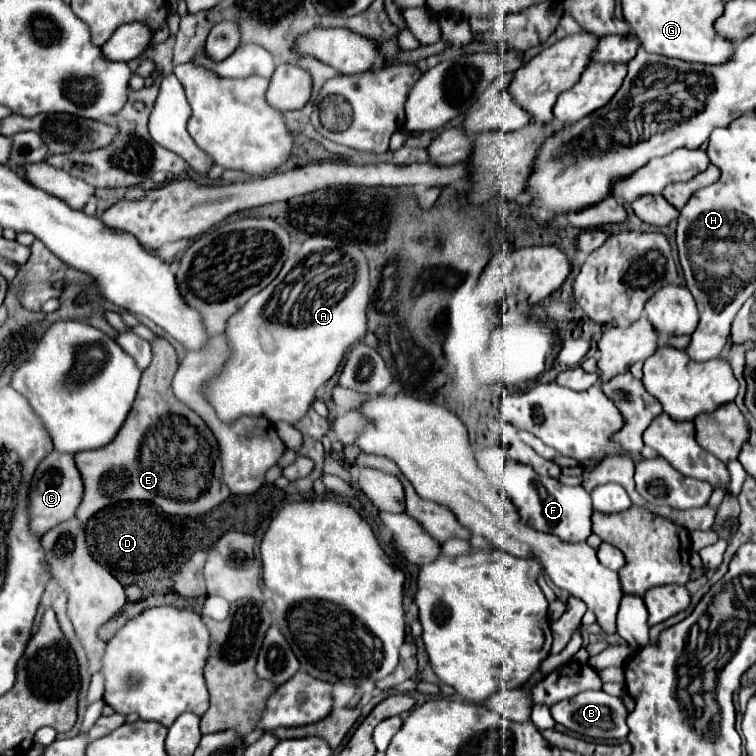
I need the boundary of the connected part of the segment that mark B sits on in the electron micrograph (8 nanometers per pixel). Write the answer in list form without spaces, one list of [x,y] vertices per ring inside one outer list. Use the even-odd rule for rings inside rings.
[[[585,691],[569,701],[559,701],[551,707],[551,717],[565,729],[591,739],[625,739],[629,727],[625,723],[627,711],[619,697],[609,697],[605,691]]]

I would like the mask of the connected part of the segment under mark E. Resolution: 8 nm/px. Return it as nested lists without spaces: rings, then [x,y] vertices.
[[[157,337],[153,343],[153,361],[143,371],[137,399],[117,437],[93,451],[75,455],[77,467],[85,481],[85,497],[75,517],[85,523],[99,509],[117,501],[151,501],[167,515],[197,517],[221,505],[229,495],[229,487],[221,477],[221,457],[215,435],[209,425],[171,391],[171,379],[179,367],[179,359],[171,343]]]

